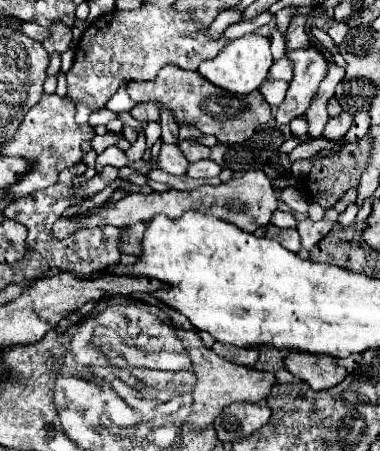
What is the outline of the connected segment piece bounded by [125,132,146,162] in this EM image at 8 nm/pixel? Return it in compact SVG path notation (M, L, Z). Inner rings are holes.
M140 132L137 136L137 141L125 152L128 159L132 162L137 162L142 159L146 150L146 141L144 132Z

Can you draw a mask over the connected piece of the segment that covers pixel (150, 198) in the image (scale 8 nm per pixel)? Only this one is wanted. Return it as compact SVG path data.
M248 171L238 179L230 179L220 183L218 187L200 187L194 191L164 191L164 193L130 193L116 205L104 207L96 215L86 215L82 219L82 227L98 227L98 225L114 225L114 227L128 227L132 223L146 223L154 215L168 215L172 219L182 217L186 211L200 211L204 215L218 217L222 221L230 221L232 225L240 227L242 231L256 231L260 225L268 225L274 211L278 209L276 191L266 177L264 171Z

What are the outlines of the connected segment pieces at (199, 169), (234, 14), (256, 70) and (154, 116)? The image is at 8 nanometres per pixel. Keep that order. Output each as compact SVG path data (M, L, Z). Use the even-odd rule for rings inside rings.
M196 161L190 163L188 167L188 177L198 177L198 179L210 179L210 177L218 177L222 171L222 167L214 161Z
M228 9L228 11L222 11L214 21L212 25L208 27L208 37L210 39L216 39L230 23L238 23L240 21L240 13L236 9Z
M250 33L250 35L244 35L244 37L228 43L222 49L222 53L218 53L218 57L214 57L210 61L202 61L198 67L198 73L202 77L206 77L210 83L214 83L222 89L228 89L232 93L252 93L254 89L258 89L264 83L270 65L272 65L270 39L260 33Z
M148 101L148 103L142 103L142 105L136 105L130 115L140 123L144 125L148 121L158 121L160 119L160 101Z

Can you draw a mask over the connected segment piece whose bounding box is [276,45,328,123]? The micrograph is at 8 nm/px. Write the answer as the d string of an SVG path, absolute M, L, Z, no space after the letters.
M312 45L308 49L290 49L288 59L294 65L294 79L290 81L284 103L276 111L278 123L290 123L290 101L312 101L328 69L326 51L320 45Z

